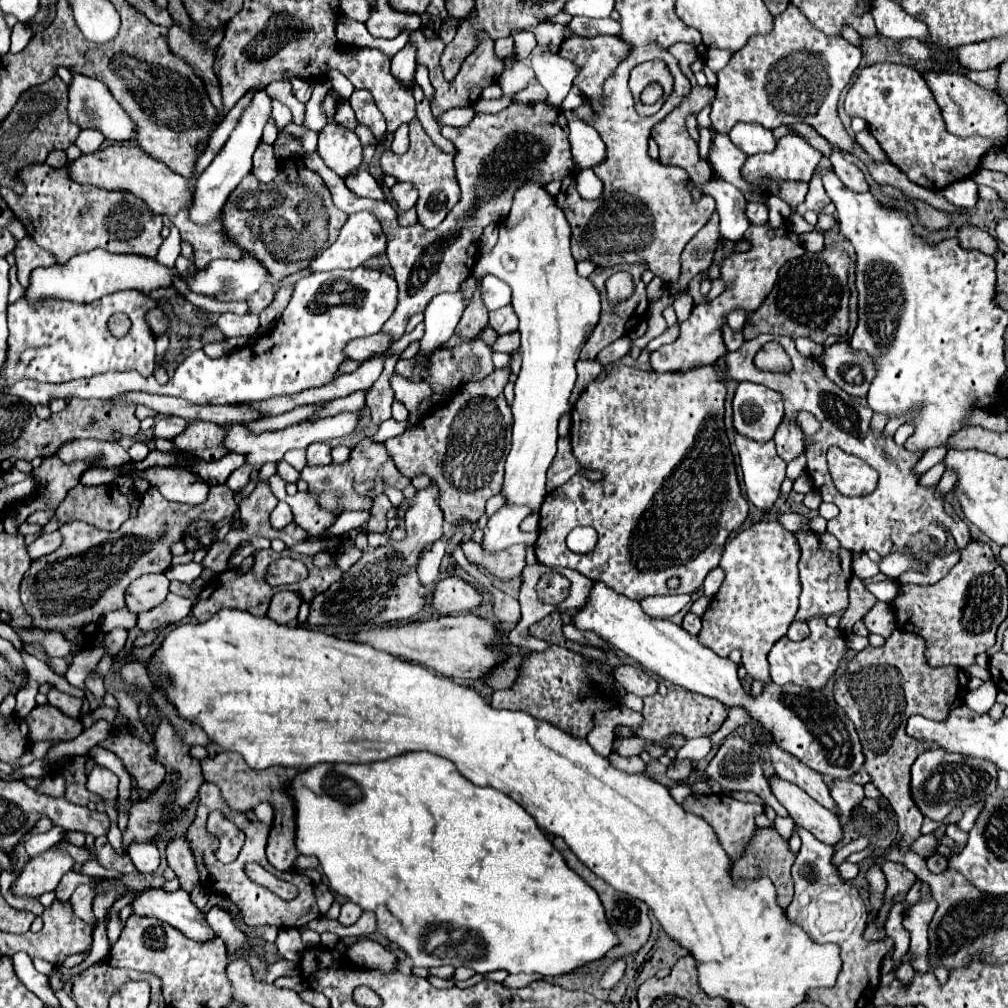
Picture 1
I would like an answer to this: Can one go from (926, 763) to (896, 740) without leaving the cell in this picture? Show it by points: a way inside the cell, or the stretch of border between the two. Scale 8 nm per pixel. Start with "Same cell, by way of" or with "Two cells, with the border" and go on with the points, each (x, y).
Two cells, with the border (926, 819), (916, 807), (915, 801), (911, 796), (911, 768), (914, 761), (924, 751), (939, 748)

